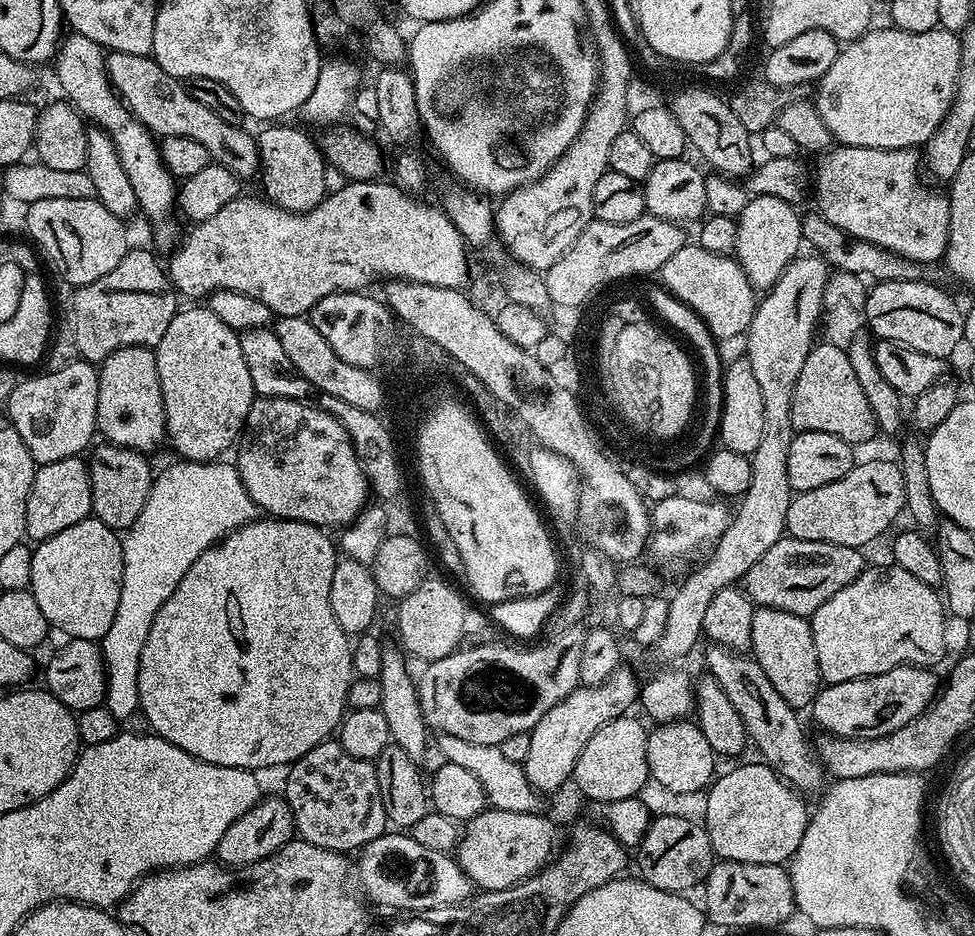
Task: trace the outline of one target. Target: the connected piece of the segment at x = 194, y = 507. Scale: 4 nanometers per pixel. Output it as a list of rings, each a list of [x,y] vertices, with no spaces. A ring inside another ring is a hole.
[[[184,460],[155,473],[146,506],[142,514],[122,536],[122,594],[114,622],[99,641],[100,653],[108,671],[108,685],[103,707],[114,714],[117,722],[140,712],[138,694],[138,666],[142,658],[142,646],[150,634],[150,626],[158,610],[174,594],[178,582],[186,578],[186,570],[198,562],[208,548],[244,524],[257,519],[258,509],[250,498],[235,463]]]

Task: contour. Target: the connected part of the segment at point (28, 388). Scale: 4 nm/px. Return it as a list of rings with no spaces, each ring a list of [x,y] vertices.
[[[79,358],[62,370],[41,371],[41,376],[21,379],[6,405],[8,421],[18,430],[26,450],[37,465],[58,462],[62,458],[80,456],[83,448],[97,435],[98,382],[100,374],[95,363]]]

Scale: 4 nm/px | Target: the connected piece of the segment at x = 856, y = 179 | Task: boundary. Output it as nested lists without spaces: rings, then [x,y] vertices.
[[[837,145],[830,148],[823,153],[817,160],[818,166],[814,168],[812,188],[816,190],[816,205],[817,211],[822,215],[831,225],[838,227],[845,235],[856,237],[859,240],[870,242],[872,245],[882,246],[883,249],[888,249],[892,253],[898,254],[900,257],[910,258],[911,261],[918,261],[919,264],[928,266],[930,262],[939,263],[944,256],[945,248],[949,242],[949,228],[950,228],[950,208],[947,197],[943,194],[936,194],[930,189],[926,188],[920,183],[920,167],[922,164],[921,157],[915,149],[899,148],[898,150],[882,151],[881,148],[868,147],[850,147],[848,145]]]

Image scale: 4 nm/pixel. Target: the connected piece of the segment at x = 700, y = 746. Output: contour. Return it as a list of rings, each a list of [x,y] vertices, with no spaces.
[[[687,718],[657,723],[648,733],[646,758],[649,777],[676,796],[688,796],[691,792],[703,793],[718,772],[718,757],[712,751],[710,742],[706,742],[706,734],[702,734],[700,727]]]

